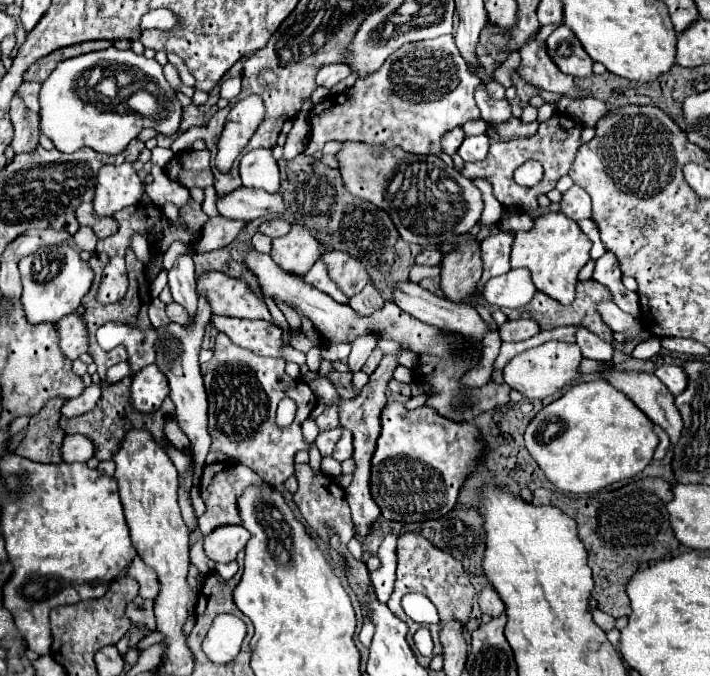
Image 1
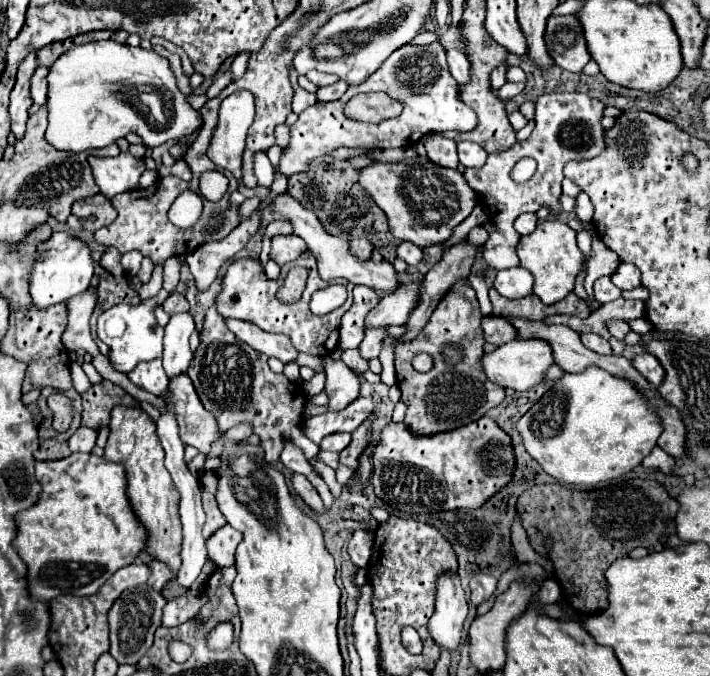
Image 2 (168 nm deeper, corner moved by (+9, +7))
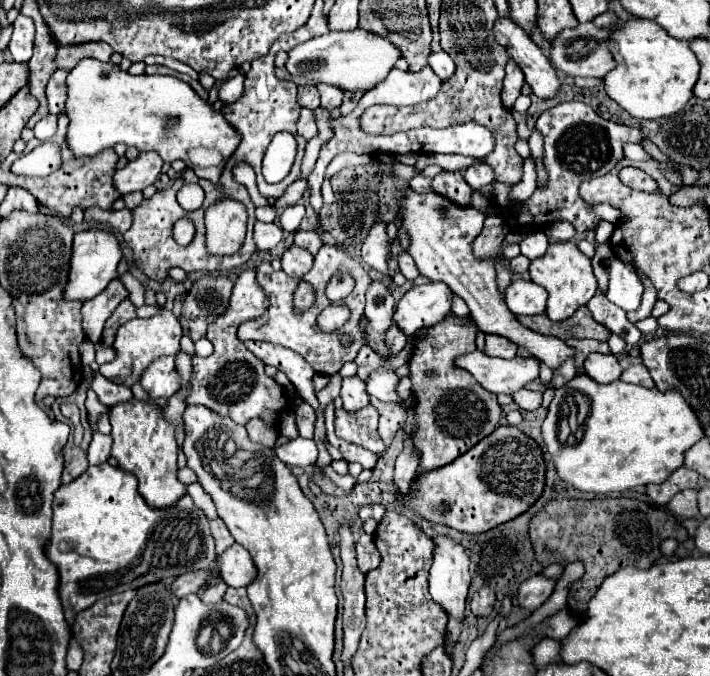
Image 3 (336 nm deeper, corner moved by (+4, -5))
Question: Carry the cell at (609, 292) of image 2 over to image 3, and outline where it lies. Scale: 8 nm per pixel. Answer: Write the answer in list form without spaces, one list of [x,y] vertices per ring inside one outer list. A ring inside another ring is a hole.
[[[601,292],[595,294],[595,296],[589,300],[587,308],[591,310],[593,318],[595,318],[599,324],[603,324],[603,326],[607,326],[611,332],[623,336],[629,346],[637,346],[637,344],[639,344],[639,340],[641,340],[641,336],[643,336],[641,330],[639,330],[635,324],[631,324],[631,322],[627,320],[627,316],[625,316],[625,310],[619,308],[619,306],[615,306],[605,294],[601,294]]]

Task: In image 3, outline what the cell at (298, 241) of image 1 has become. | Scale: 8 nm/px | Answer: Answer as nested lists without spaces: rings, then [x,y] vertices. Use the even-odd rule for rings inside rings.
[[[291,246],[291,248],[287,248],[287,250],[283,252],[281,264],[283,264],[283,272],[285,272],[285,274],[301,278],[305,272],[311,270],[311,266],[313,266],[313,256],[311,256],[307,250],[299,248],[299,246]]]

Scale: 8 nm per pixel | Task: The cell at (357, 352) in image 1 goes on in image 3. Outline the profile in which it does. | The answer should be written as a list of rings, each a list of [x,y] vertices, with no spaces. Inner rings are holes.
[[[429,282],[405,292],[395,308],[393,324],[397,324],[407,336],[413,336],[421,328],[441,322],[449,310],[451,290],[445,284],[435,286],[435,282]]]

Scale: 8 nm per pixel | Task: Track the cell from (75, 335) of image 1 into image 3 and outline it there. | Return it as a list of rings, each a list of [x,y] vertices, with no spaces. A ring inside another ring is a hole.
[[[111,280],[109,286],[105,288],[105,292],[101,292],[99,296],[83,302],[81,314],[83,314],[85,340],[89,340],[91,344],[97,344],[97,342],[99,342],[105,320],[111,316],[111,312],[119,306],[119,302],[121,302],[127,294],[129,294],[129,292],[127,292],[125,286],[121,284],[121,280]]]

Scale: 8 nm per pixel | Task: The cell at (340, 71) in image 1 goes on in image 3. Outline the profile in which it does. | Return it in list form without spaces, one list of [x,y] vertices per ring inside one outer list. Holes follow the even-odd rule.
[[[319,84],[319,94],[321,94],[321,106],[331,110],[335,106],[341,106],[341,100],[343,100],[343,90],[339,88],[333,88],[333,86],[327,86],[327,84]]]

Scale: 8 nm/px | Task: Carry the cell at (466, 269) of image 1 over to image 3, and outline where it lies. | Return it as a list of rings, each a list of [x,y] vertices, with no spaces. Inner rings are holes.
[[[469,316],[455,318],[453,322],[439,322],[427,332],[427,338],[415,346],[407,362],[409,380],[413,384],[411,390],[417,402],[413,444],[421,456],[421,470],[433,470],[453,462],[499,426],[503,410],[497,396],[481,388],[473,376],[469,376],[469,372],[455,366],[455,360],[461,354],[477,350],[475,338],[477,324]],[[427,370],[433,370],[437,376],[427,378]]]

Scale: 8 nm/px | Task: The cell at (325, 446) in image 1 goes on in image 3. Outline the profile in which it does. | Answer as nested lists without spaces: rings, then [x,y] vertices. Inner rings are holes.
[[[369,404],[367,408],[351,414],[341,410],[335,410],[335,434],[337,438],[351,442],[351,444],[359,444],[375,454],[383,454],[385,446],[377,434],[377,420],[379,420],[379,412],[373,404]]]

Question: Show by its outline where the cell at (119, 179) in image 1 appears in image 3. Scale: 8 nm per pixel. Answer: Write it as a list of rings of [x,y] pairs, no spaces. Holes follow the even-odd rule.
[[[141,152],[141,156],[133,162],[127,162],[125,168],[113,174],[113,186],[119,190],[121,196],[129,192],[139,192],[159,178],[163,160],[155,152]]]

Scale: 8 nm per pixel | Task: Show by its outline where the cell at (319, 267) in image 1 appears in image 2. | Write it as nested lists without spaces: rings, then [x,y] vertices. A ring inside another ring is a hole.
[[[306,250],[298,260],[294,260],[294,264],[284,264],[280,268],[280,276],[276,280],[270,280],[266,274],[264,274],[264,268],[260,264],[258,258],[240,258],[236,262],[230,264],[226,276],[224,276],[224,282],[222,282],[222,292],[216,296],[216,308],[220,308],[220,314],[224,318],[236,318],[236,320],[244,320],[244,322],[252,322],[256,324],[260,330],[264,332],[270,332],[270,334],[286,334],[294,348],[298,352],[306,352],[306,354],[318,354],[318,356],[328,356],[332,354],[332,350],[338,346],[338,328],[340,328],[340,318],[342,314],[350,308],[352,304],[352,288],[354,284],[345,281],[343,279],[335,279],[335,284],[340,283],[348,288],[348,300],[342,308],[338,308],[336,312],[328,314],[328,316],[314,316],[310,310],[308,310],[308,300],[310,296],[320,290],[320,288],[326,288],[328,284],[324,284],[324,280],[320,280],[318,276],[318,270],[316,270],[316,258],[312,256],[310,250]],[[292,266],[304,266],[310,270],[310,276],[308,276],[308,286],[302,294],[302,300],[298,300],[296,304],[292,306],[286,306],[282,302],[276,300],[276,290],[280,288],[280,284],[284,282],[286,278],[286,272],[292,268]]]

